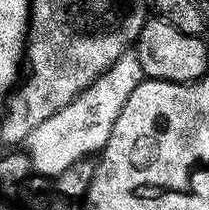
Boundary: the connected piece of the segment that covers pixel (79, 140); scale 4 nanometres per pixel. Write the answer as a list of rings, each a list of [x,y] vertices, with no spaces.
[[[135,52],[123,53],[69,105],[50,115],[50,119],[38,123],[38,127],[34,127],[34,131],[30,131],[27,139],[22,142],[23,152],[32,160],[33,170],[41,178],[55,179],[74,163],[99,154],[110,139],[110,131],[122,107],[126,107],[126,99],[130,99],[130,91],[134,91],[134,87],[138,87],[142,80],[145,80],[145,76]]]

